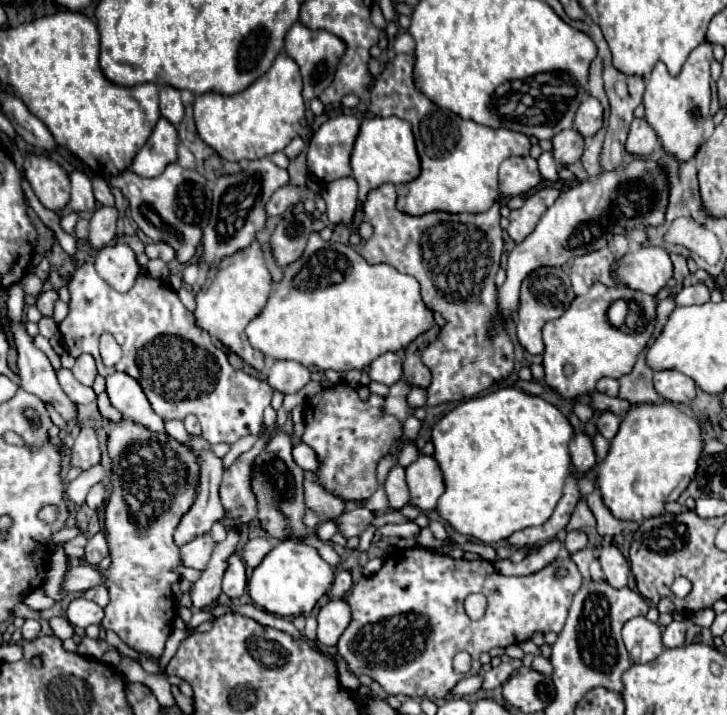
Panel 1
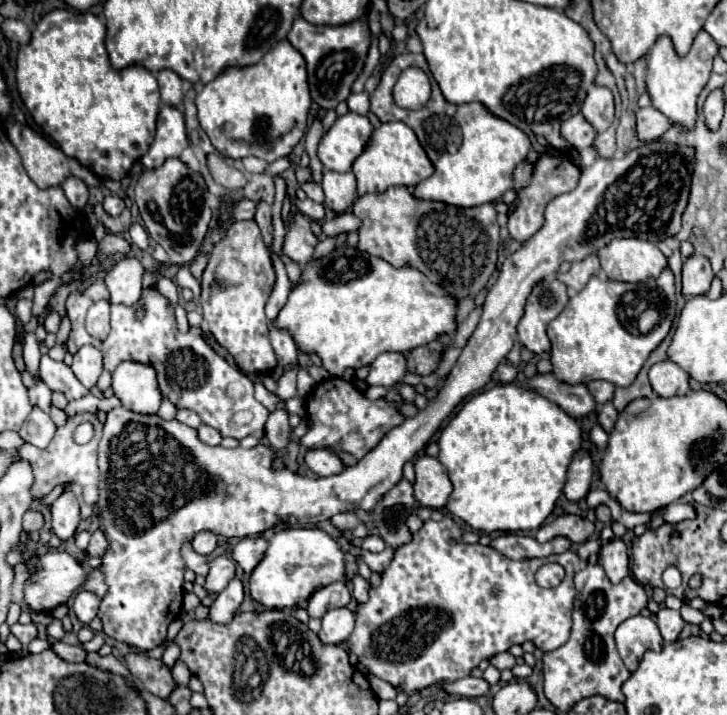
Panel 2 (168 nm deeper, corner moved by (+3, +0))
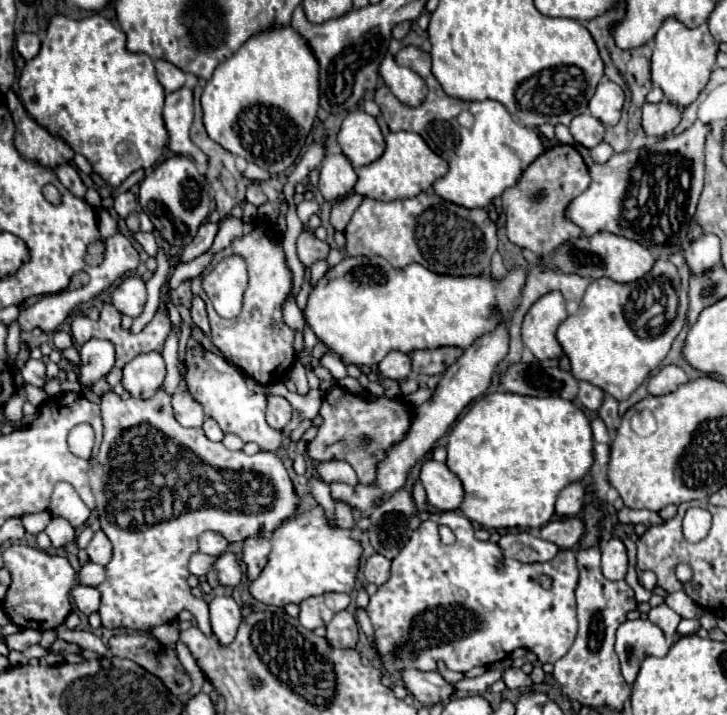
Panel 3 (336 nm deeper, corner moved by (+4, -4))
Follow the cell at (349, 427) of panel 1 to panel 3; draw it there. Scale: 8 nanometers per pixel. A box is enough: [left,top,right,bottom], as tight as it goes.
[306,386,410,484]

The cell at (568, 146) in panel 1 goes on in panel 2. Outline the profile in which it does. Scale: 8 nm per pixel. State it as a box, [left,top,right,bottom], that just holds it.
[561,116,597,152]

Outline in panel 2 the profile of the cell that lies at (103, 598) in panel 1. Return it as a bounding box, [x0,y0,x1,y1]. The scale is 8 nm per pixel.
[83,568,107,598]

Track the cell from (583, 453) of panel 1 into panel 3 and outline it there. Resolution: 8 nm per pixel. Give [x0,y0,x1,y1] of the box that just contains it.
[556,482,584,516]

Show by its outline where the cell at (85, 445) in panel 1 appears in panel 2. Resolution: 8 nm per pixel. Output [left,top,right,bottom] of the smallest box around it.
[15,412,103,506]

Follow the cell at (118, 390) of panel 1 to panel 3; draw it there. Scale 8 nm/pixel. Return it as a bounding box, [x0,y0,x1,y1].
[122,352,166,400]

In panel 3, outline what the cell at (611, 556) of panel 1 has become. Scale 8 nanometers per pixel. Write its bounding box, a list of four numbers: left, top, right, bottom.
[601,540,628,580]

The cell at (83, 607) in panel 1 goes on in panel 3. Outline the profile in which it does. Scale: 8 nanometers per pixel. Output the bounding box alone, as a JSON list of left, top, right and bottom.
[72,586,100,616]

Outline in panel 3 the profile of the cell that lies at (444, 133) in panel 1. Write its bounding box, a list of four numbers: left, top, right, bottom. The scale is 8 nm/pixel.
[374,46,544,208]

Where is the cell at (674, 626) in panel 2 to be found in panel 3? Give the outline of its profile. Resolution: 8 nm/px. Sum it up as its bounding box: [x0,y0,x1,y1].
[648,604,682,638]

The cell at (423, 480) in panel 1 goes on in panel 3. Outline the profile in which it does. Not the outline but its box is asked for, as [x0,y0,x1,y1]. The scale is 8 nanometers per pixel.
[420,460,462,512]

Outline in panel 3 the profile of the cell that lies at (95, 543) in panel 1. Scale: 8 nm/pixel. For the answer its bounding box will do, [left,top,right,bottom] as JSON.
[86,530,112,566]

